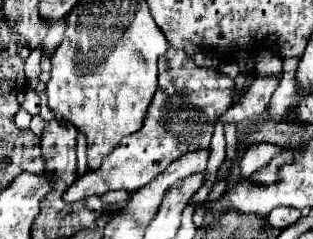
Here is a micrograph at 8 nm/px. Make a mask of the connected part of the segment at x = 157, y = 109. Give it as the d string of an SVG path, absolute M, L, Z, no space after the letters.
M169 46L165 58L159 62L157 92L147 108L141 130L125 138L125 142L121 142L121 146L117 146L117 150L113 150L113 154L109 154L109 158L105 158L97 170L89 170L77 178L77 182L73 182L73 186L69 186L65 192L67 202L75 202L91 194L103 196L111 190L135 192L157 178L181 154L209 146L213 126L217 118L233 104L233 94L235 88L231 78L221 78L215 70L197 68L183 50L173 50L173 46Z

